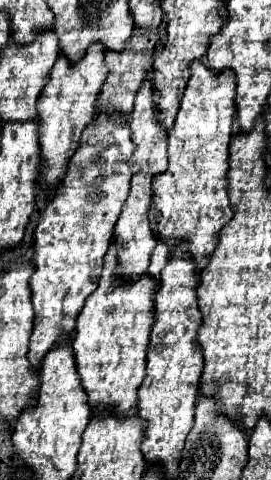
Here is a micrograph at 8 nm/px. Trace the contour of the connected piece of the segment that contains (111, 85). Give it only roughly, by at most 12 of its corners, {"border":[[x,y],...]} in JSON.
{"border":[[134,28],[122,52],[104,52],[108,76],[96,110],[132,112],[152,52],[164,40]]}

